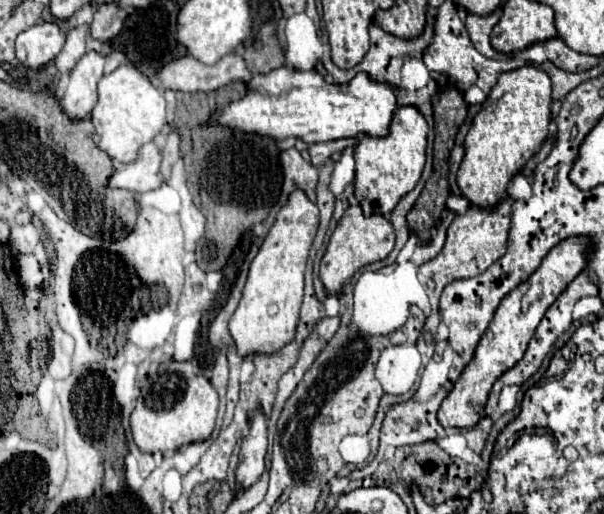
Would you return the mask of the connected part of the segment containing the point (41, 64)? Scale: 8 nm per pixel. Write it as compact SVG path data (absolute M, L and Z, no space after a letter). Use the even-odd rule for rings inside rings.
M35 24L33 28L21 32L17 36L17 60L33 70L41 72L47 64L51 64L59 52L63 50L65 36L57 24Z

